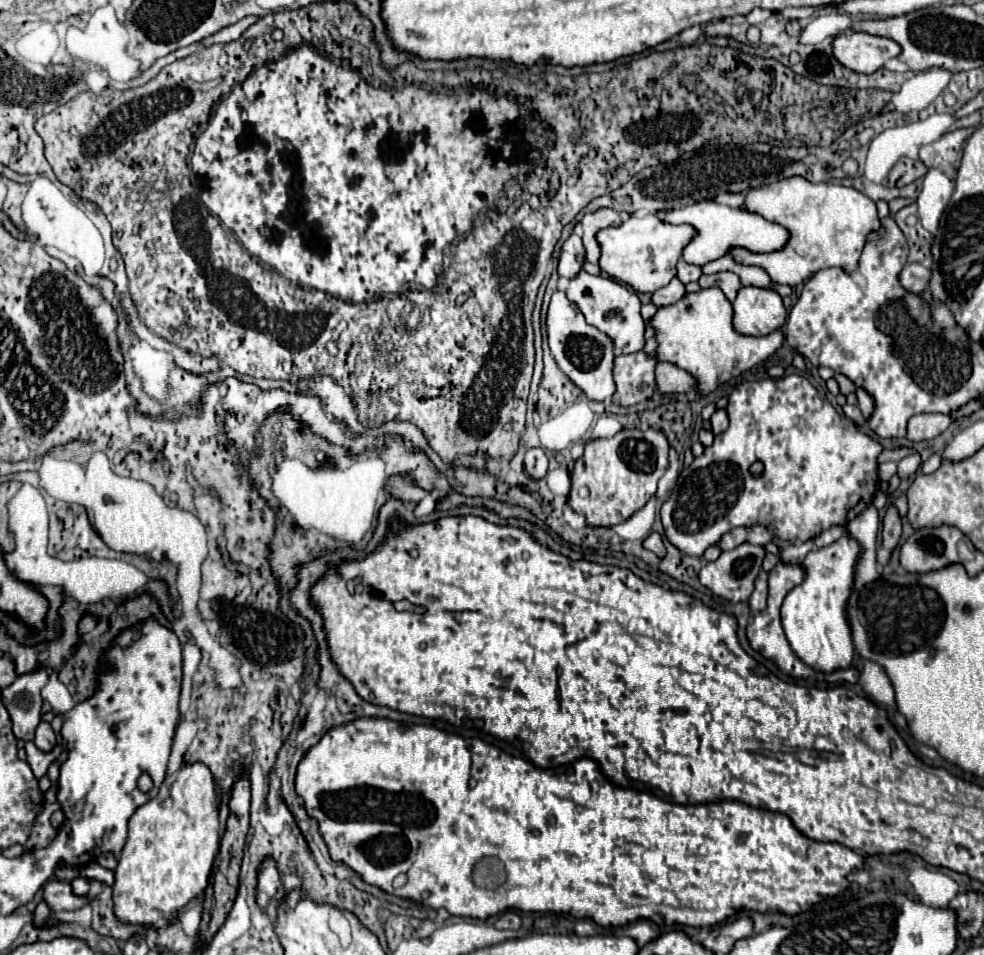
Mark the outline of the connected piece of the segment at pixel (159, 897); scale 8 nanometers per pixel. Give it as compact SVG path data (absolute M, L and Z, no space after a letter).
M204 763L182 765L176 773L168 775L154 799L142 805L128 823L128 841L120 853L114 881L114 911L124 923L152 925L156 919L168 917L172 911L182 909L196 893L204 891L212 871L214 857L220 847L220 799L216 793L216 781L212 771Z

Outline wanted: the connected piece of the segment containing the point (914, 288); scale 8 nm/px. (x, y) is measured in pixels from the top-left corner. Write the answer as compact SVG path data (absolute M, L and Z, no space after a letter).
M906 263L898 275L900 285L912 293L922 293L926 289L928 279L930 279L930 269L926 269L920 263Z

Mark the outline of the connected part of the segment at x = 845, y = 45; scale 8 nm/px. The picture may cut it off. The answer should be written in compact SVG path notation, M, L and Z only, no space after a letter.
M854 31L850 35L836 35L832 51L842 67L868 75L882 67L888 59L894 59L900 47L892 39Z

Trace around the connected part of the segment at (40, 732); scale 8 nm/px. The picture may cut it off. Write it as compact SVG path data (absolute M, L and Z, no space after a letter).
M42 721L42 723L38 725L34 743L36 743L36 747L38 747L38 749L42 749L42 751L50 751L50 749L56 745L56 735L54 735L54 731L52 731L50 723Z

